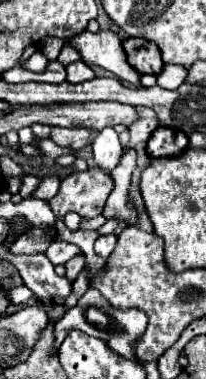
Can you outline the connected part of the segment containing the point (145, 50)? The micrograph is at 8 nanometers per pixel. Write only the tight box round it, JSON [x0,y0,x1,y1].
[123,37,165,75]

